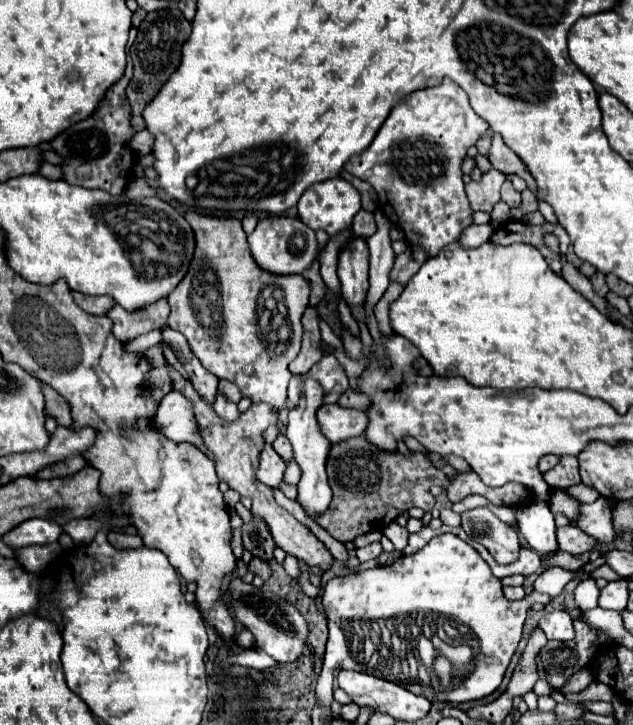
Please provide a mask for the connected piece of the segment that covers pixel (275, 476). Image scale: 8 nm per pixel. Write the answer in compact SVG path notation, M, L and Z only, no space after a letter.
M266 444L264 450L260 452L260 460L258 460L258 470L256 470L256 478L270 486L276 488L282 478L284 478L284 470L286 470L286 462L274 452L272 444Z

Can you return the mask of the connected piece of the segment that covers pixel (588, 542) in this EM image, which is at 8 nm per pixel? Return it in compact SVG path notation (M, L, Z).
M576 526L558 528L558 544L562 552L568 552L572 556L582 556L596 548L596 540L592 540L588 534L580 532Z

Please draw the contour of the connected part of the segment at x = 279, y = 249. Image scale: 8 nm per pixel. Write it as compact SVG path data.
M290 216L262 218L256 230L248 236L248 244L260 268L276 274L300 274L314 262L318 254L318 242L314 230L308 228L300 218L290 218Z

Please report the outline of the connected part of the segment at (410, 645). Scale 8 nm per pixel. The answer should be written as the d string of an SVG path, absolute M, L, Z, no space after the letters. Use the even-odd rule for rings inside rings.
M454 534L436 536L422 550L410 556L402 554L390 566L378 566L372 570L364 570L360 574L334 578L326 584L326 592L322 592L322 606L328 616L330 634L326 642L322 674L319 674L316 684L318 700L324 708L330 708L330 702L333 701L334 670L340 668L392 680L408 688L410 692L426 696L430 702L444 700L450 704L460 704L490 696L500 686L506 668L518 648L522 624L526 620L526 610L534 604L534 600L546 600L548 604L552 598L546 594L532 592L522 602L504 600L500 580L490 574L490 568L484 564L480 554ZM430 618L446 618L454 622L454 626L468 626L478 640L478 652L472 660L472 670L452 688L442 686L436 672L430 672L418 658L418 636L424 634L424 626L430 624Z

